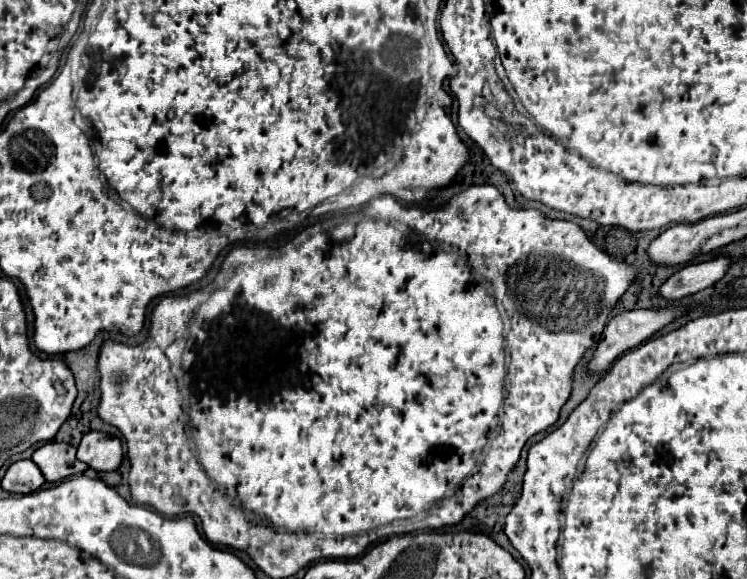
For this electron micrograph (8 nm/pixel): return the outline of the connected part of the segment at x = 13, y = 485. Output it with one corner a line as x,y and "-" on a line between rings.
19,460
3,476
3,488
13,494
31,494
45,484
45,478
33,460

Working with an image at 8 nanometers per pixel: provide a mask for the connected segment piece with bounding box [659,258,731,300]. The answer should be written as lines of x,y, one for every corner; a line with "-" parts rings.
715,258
701,264
687,264
679,272
675,272
667,282
663,282
663,286
659,288
659,296
665,300
681,300
699,290
705,290
725,276
729,264
731,264
729,258

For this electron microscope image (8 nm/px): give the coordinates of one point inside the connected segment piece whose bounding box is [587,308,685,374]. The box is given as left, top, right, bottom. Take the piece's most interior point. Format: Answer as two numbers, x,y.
627,330

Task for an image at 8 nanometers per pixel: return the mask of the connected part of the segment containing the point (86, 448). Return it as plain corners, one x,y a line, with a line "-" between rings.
87,432
77,448
77,458
97,472
113,472
123,462
123,446
117,436

